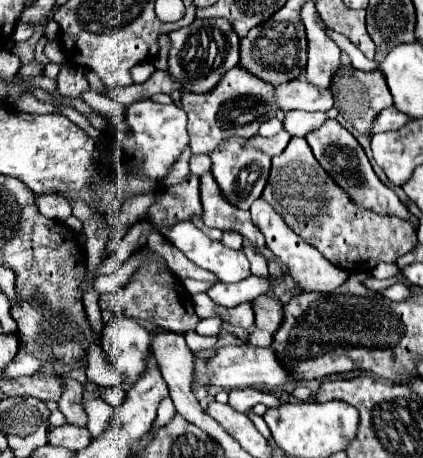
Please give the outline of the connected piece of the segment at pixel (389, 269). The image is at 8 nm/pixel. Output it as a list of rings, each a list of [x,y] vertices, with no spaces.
[[[394,261],[394,263],[378,263],[378,267],[372,271],[372,275],[374,275],[376,279],[390,279],[390,277],[394,277],[398,271],[400,271],[400,269],[398,269],[396,261]]]

